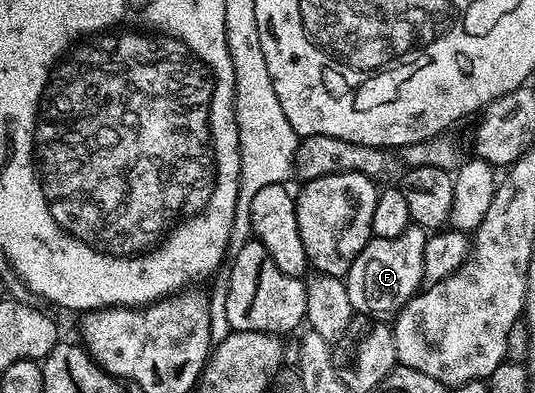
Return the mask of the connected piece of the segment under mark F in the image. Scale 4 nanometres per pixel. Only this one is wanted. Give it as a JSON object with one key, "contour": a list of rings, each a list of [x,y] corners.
{"contour":[[[412,224],[401,236],[376,238],[372,236],[353,260],[351,271],[345,276],[349,304],[353,304],[356,315],[374,318],[376,322],[394,319],[406,302],[419,293],[424,285],[423,261],[428,231]]]}

